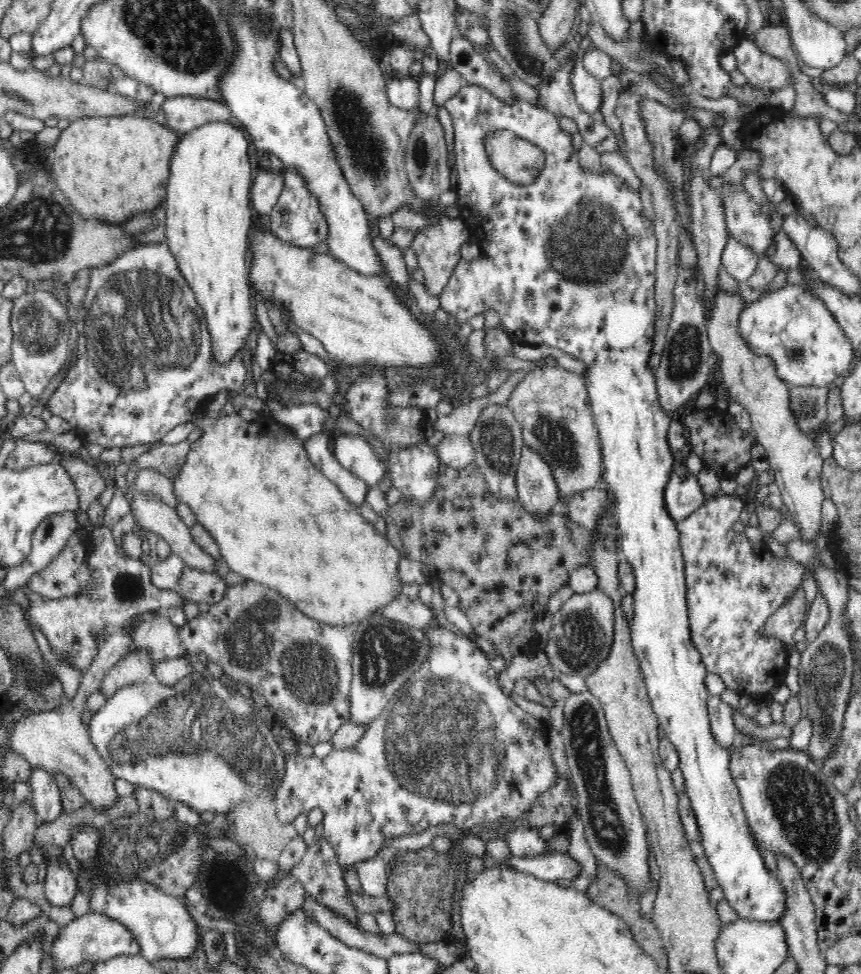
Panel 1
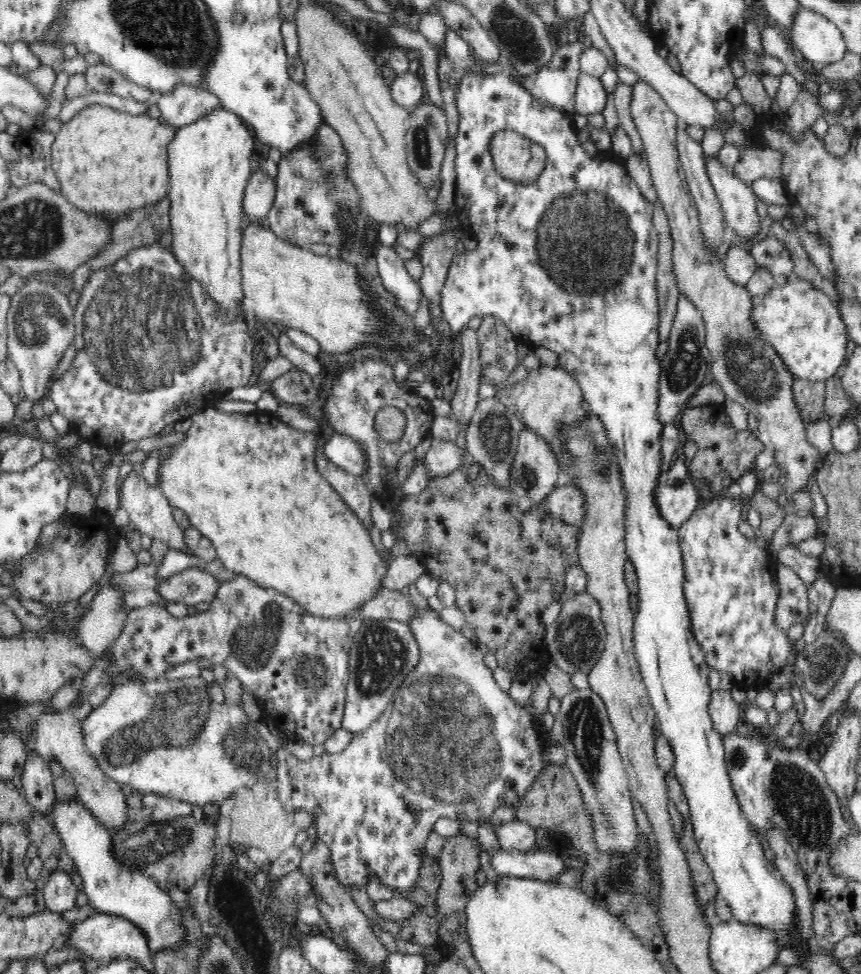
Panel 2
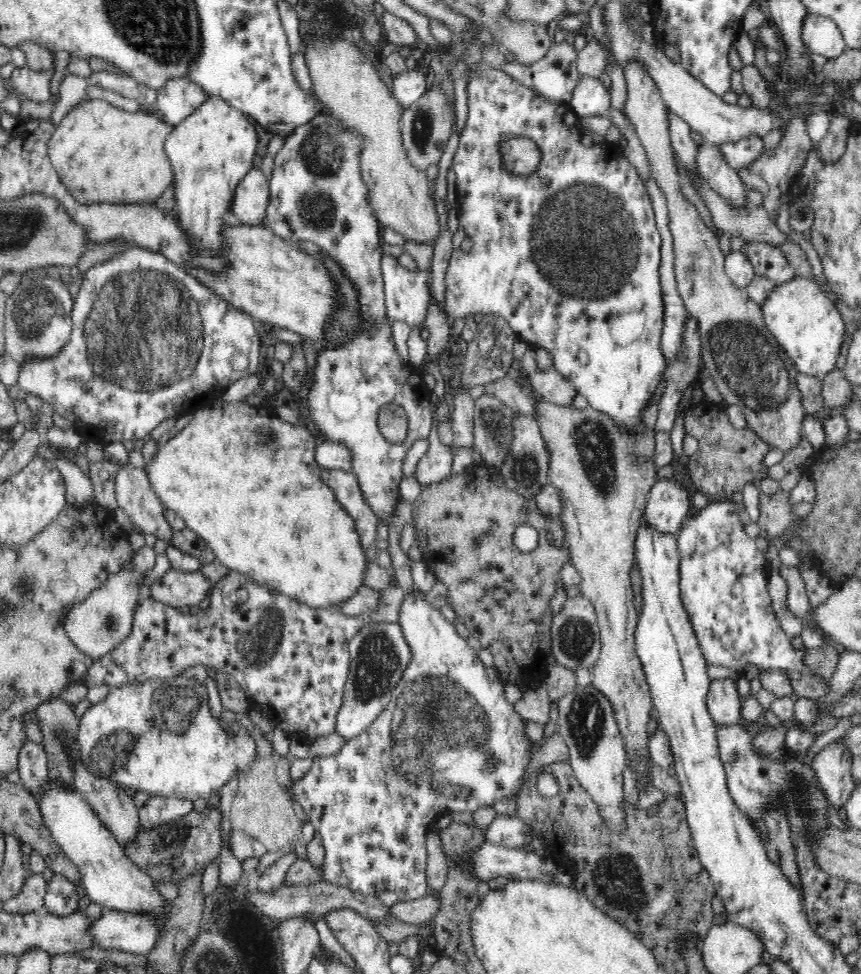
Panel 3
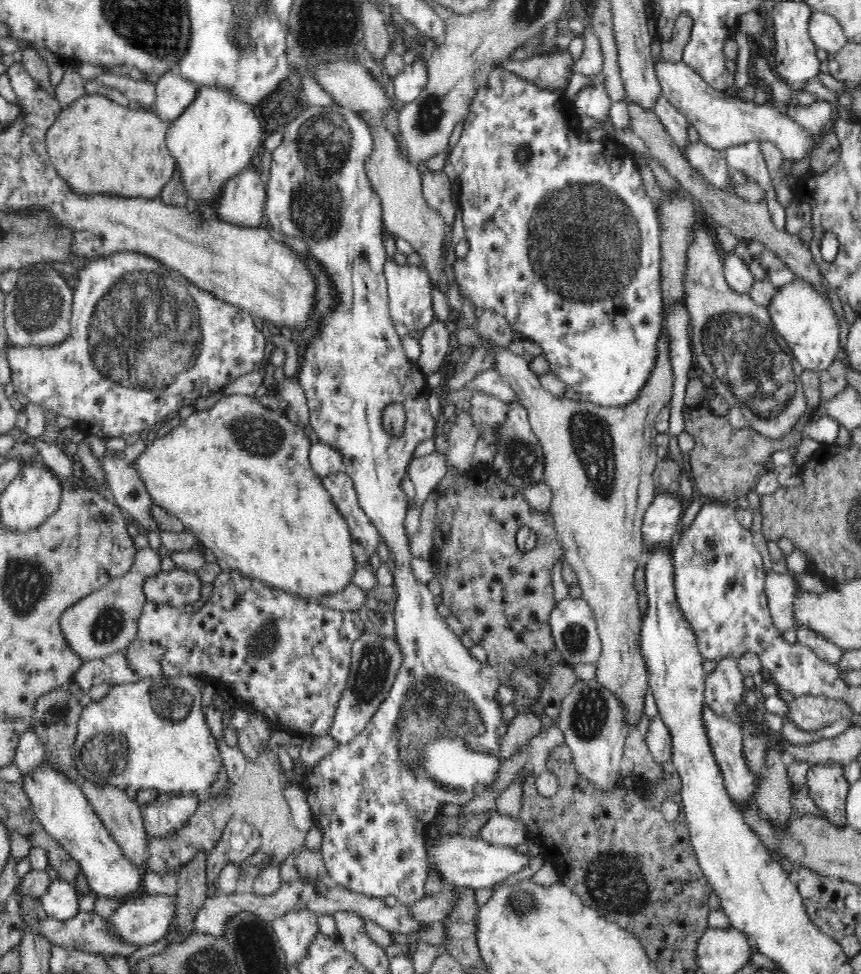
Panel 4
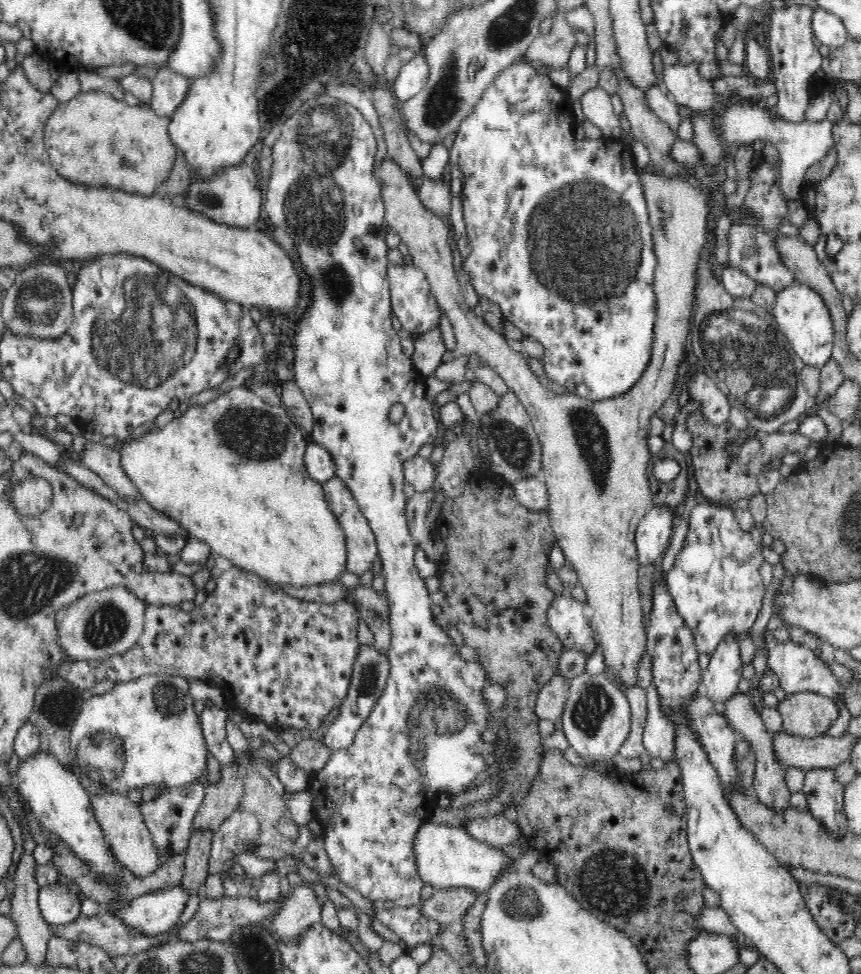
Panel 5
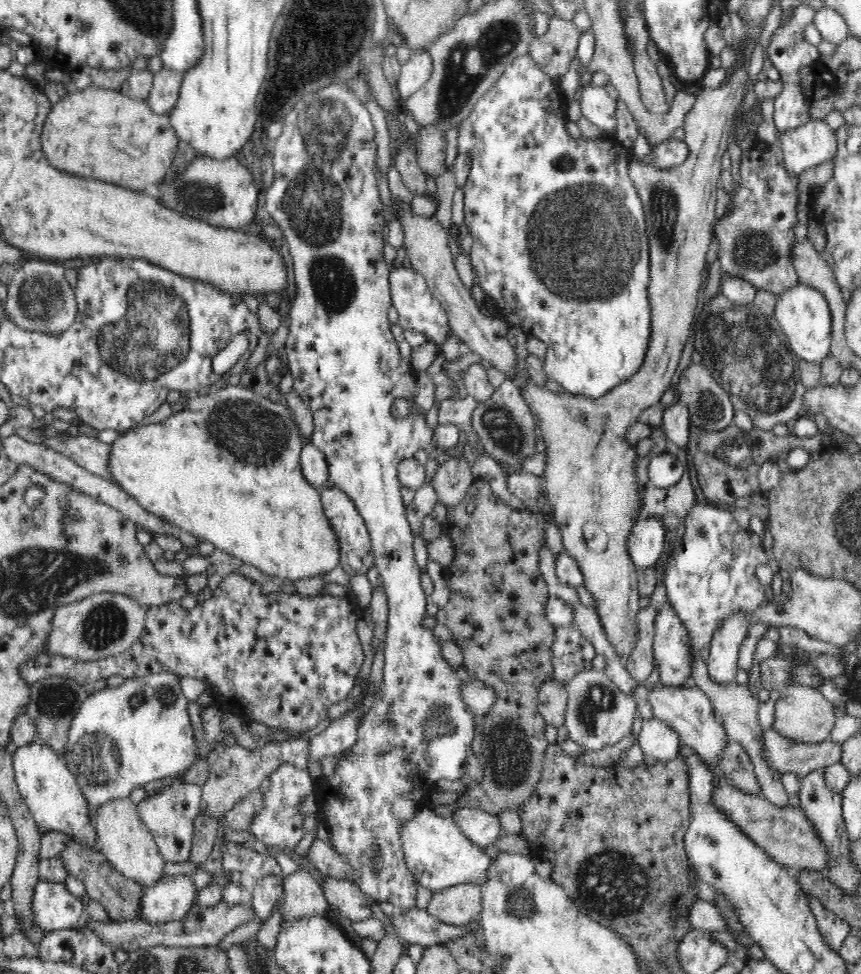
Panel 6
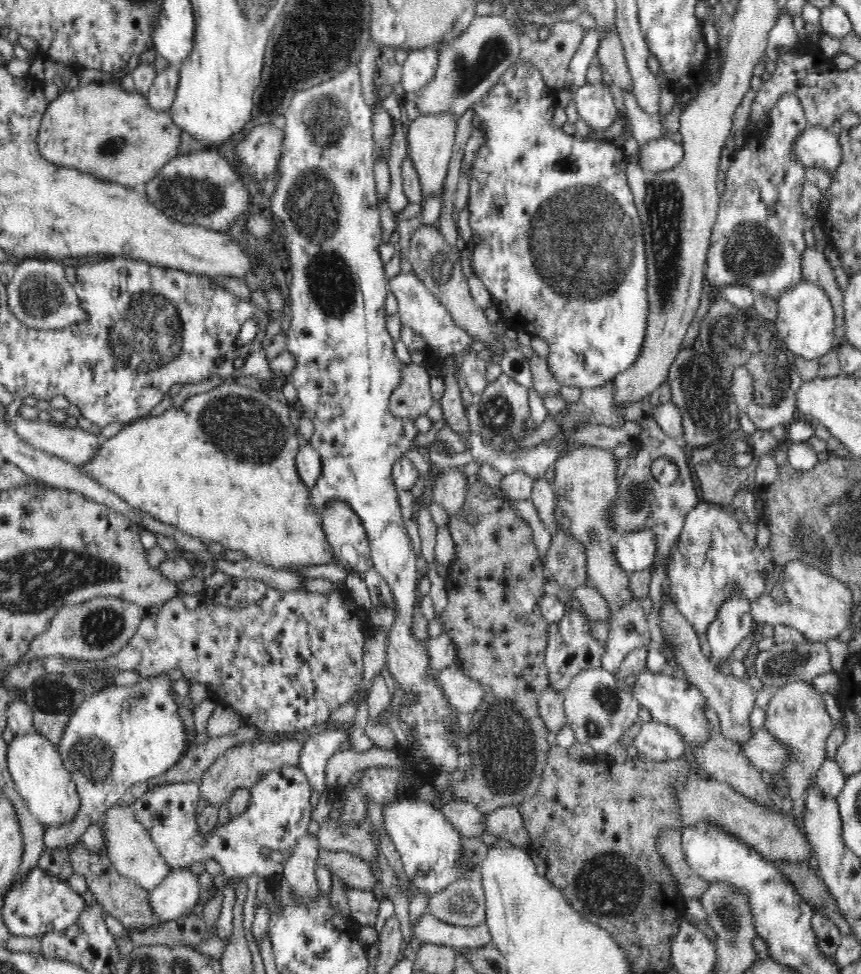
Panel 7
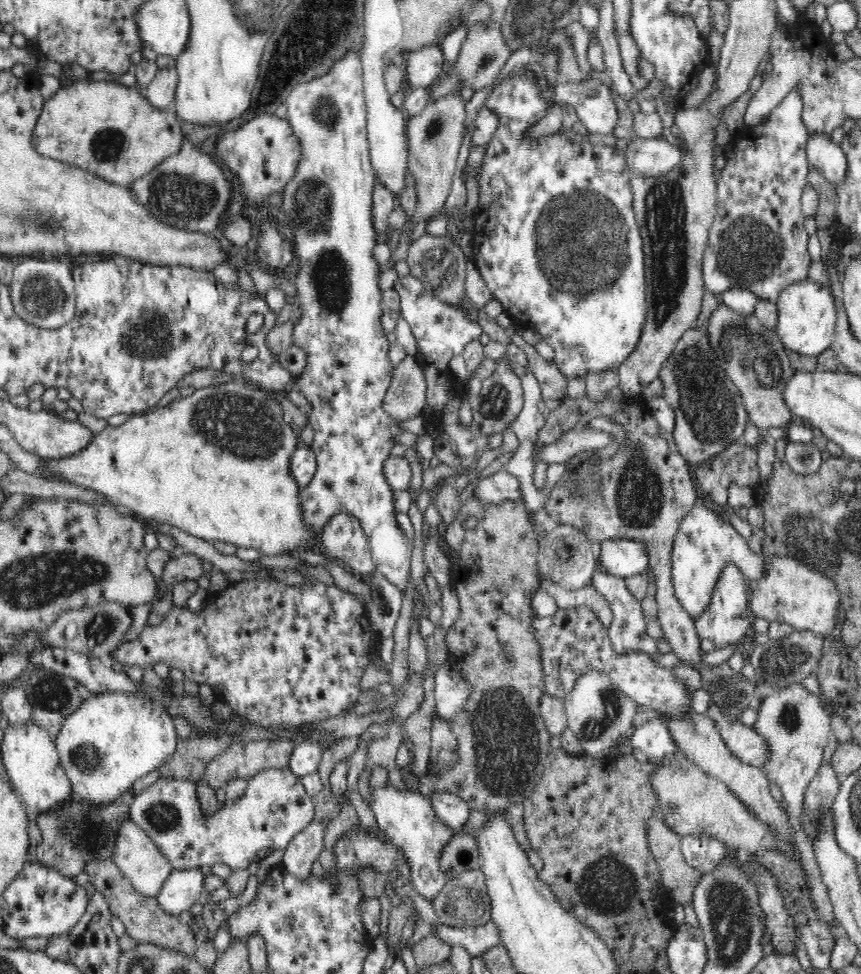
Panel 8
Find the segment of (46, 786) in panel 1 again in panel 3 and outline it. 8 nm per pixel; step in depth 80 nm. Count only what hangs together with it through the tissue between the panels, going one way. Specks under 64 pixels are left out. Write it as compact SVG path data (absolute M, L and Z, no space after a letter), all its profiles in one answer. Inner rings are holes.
M26 740L18 754L20 783L34 796L41 789L43 782L49 777L47 754L45 747Z

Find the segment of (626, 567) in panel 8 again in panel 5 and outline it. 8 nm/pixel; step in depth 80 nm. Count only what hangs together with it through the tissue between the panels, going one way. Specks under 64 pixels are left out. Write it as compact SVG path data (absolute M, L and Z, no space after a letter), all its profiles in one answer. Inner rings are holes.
M652 508L642 518L633 538L640 564L659 563L667 550L678 515L669 508Z

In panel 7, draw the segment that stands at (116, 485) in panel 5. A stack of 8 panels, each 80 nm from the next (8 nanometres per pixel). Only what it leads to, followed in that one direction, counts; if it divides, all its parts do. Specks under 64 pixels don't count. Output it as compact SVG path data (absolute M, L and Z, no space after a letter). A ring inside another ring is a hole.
M16 416L14 420L16 434L29 447L36 448L45 455L58 456L73 466L82 466L94 458L98 449L99 435L86 432L80 427L64 428L50 422L26 422L24 418Z

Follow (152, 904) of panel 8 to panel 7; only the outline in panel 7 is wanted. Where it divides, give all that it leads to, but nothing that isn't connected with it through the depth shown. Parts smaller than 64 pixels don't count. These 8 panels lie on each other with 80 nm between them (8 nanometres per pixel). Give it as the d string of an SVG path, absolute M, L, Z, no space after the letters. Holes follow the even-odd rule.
M80 847L72 857L74 872L84 876L87 882L89 897L98 900L104 912L116 917L127 930L134 932L134 929L156 928L156 926L164 924L164 920L155 916L151 911L149 893L114 869L107 856L92 855L90 851Z

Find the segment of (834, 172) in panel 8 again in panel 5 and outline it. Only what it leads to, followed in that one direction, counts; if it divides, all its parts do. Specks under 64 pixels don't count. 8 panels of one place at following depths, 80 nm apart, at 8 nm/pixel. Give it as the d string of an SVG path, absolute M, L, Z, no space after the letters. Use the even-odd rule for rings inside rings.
M749 99L736 100L727 115L721 119L723 146L734 146L734 144L748 144L756 140L770 140L781 154L780 176L782 178L782 189L785 196L792 200L803 200L803 192L806 188L804 183L804 172L809 166L816 164L824 158L827 150L834 147L834 126L828 120L816 123L798 122L795 124L782 123L778 120L774 110L768 110L762 103L753 103Z

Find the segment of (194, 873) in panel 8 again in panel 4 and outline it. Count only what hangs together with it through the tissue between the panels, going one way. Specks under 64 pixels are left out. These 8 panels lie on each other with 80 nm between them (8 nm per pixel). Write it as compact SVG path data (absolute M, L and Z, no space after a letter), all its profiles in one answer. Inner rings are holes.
M145 895L124 902L113 910L112 916L107 919L108 925L112 926L112 933L120 937L120 941L128 942L128 945L136 947L150 946L165 938L172 920L175 919L175 900L178 896Z

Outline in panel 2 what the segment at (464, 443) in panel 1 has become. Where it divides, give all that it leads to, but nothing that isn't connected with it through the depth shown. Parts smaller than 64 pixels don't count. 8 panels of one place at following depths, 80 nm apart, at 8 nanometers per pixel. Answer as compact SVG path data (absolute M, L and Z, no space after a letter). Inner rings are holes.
M433 437L431 442L432 446L424 456L431 480L448 476L462 467L462 449L454 439Z

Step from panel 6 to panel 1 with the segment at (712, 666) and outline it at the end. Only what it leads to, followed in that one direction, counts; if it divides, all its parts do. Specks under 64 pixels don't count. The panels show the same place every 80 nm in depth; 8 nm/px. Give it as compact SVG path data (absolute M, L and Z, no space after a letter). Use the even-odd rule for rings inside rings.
M720 695L709 696L707 711L714 737L724 748L735 742L735 734L738 733L732 719L732 707L720 698Z

